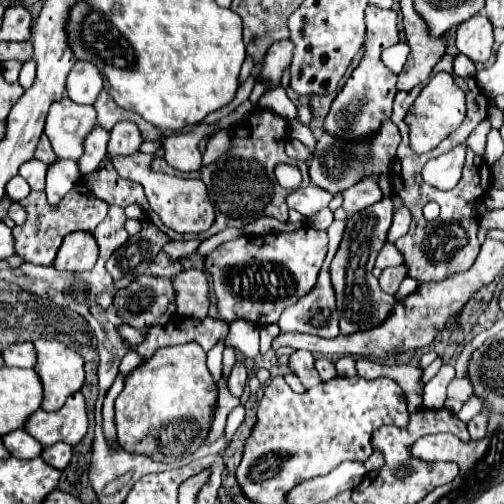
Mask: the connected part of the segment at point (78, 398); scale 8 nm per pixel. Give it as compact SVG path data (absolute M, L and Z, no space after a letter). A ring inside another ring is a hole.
M75 392L65 400L65 404L57 412L37 410L25 422L25 430L37 438L43 446L65 442L65 444L79 444L87 432L87 410L85 398L81 392Z

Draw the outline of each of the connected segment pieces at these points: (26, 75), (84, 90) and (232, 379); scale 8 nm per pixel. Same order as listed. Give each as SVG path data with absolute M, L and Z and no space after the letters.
M31 60L31 62L25 62L25 64L23 64L21 74L19 74L19 84L27 90L27 88L31 88L33 78L35 78L35 62Z
M77 60L67 76L67 96L77 104L93 104L103 90L99 70L83 60Z
M237 362L237 364L233 366L231 376L229 376L229 392L231 392L235 398L239 398L239 396L243 394L243 390L245 390L245 384L247 384L247 370L245 370L243 362Z

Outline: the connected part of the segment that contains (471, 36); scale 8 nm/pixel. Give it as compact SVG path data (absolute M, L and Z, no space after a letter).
M485 14L471 16L465 24L459 24L455 34L455 46L473 62L487 62L493 50L493 26Z

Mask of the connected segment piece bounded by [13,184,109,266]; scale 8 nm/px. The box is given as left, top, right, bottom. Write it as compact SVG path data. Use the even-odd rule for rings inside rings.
M77 184L67 196L59 202L59 206L49 206L45 192L31 192L27 198L19 200L19 204L27 212L27 222L13 228L13 240L15 240L15 254L19 254L25 262L51 266L55 260L55 254L63 242L63 238L69 232L75 230L87 230L87 226L97 226L109 210L109 204L93 196L83 184Z

